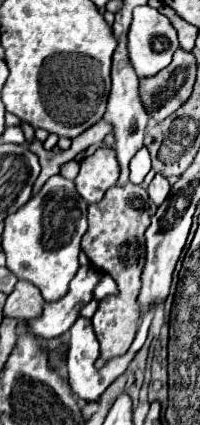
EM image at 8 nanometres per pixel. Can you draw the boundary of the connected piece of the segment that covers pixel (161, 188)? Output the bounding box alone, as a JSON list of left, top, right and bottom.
[147,174,169,206]

